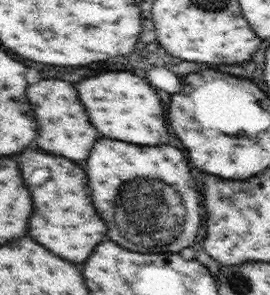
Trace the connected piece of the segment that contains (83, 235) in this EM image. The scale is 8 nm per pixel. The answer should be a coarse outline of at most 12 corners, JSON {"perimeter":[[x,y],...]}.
{"perimeter":[[20,153],[32,239],[84,263],[108,239],[84,169]]}

